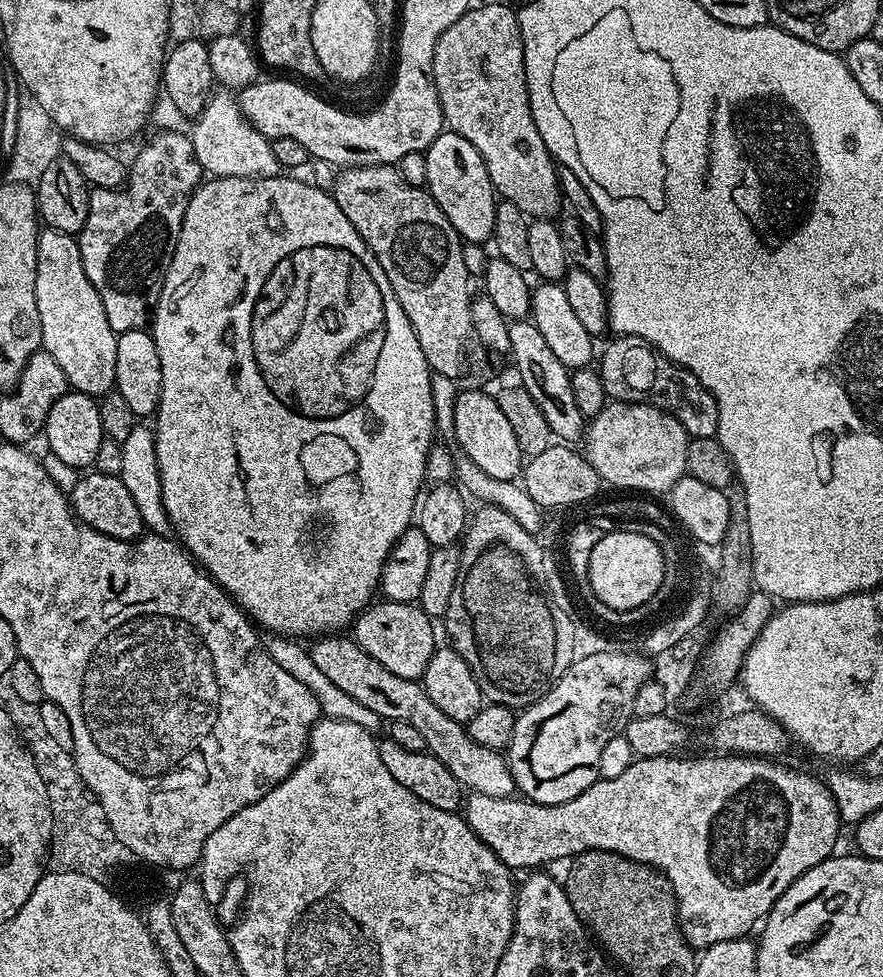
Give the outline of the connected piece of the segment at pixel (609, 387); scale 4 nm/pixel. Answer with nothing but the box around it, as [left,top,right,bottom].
[598,334,718,438]

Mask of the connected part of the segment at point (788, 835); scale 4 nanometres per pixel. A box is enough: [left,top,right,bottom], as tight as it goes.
[462,754,842,950]

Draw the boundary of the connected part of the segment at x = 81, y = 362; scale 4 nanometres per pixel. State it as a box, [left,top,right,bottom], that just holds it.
[36,227,118,398]

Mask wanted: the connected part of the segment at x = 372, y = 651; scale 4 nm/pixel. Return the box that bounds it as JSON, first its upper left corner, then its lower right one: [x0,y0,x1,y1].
[350,600,438,681]

